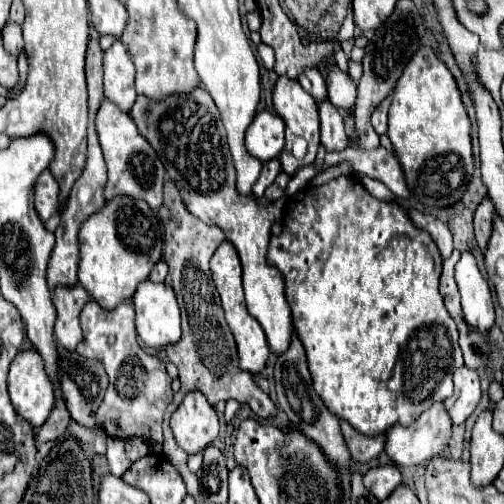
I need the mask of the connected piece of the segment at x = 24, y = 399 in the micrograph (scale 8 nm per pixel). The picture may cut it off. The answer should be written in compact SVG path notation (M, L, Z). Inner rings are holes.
M21 351L21 353L17 353L17 357L13 359L13 363L9 367L7 385L9 385L9 395L11 395L11 403L13 403L15 411L25 421L29 421L35 429L41 427L47 421L51 409L55 407L55 387L53 387L49 375L45 371L43 357L37 351Z

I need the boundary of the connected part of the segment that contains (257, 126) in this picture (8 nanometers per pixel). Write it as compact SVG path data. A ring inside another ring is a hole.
M269 111L257 113L257 119L247 131L247 151L259 161L269 161L281 155L285 143L285 125L283 121Z

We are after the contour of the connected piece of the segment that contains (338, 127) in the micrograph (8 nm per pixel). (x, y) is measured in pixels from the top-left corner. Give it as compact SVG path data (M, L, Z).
M321 103L319 105L321 117L321 145L327 153L339 153L349 145L349 137L345 133L345 121L335 109L335 105Z

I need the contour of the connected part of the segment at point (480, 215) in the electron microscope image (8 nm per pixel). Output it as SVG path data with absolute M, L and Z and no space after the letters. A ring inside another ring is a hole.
M485 197L481 201L481 205L477 207L475 211L475 239L481 247L481 251L487 251L487 245L489 245L489 239L491 239L491 233L493 233L493 219L495 219L495 207L493 203L489 203L489 197Z

